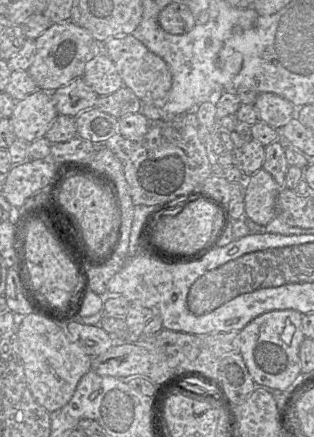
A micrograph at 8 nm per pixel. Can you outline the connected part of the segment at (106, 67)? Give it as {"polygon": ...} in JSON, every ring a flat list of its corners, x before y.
{"polygon":[[105,52,91,60,82,77,98,96,112,94,123,86,119,72]]}

